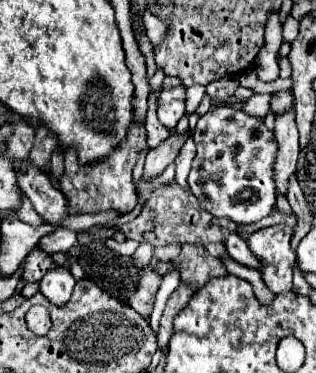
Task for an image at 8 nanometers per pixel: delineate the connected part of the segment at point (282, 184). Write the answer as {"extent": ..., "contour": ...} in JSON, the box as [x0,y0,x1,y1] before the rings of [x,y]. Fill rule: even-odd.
{"extent":[275,109,299,195],"contour":[[[293,109],[275,119],[275,141],[277,141],[275,189],[279,189],[277,195],[285,195],[289,189],[289,177],[297,169],[297,157],[299,157],[299,135]]]}

